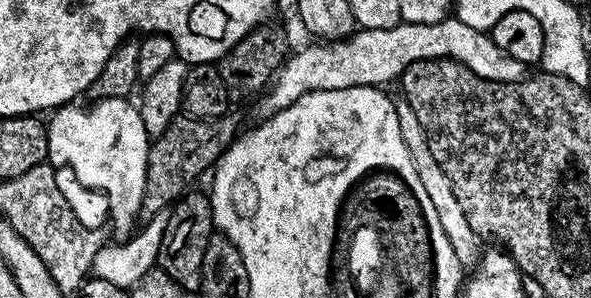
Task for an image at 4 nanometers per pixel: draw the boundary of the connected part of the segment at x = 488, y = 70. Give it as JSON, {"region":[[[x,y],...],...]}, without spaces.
{"region":[[[454,17],[439,19],[436,23],[404,21],[392,29],[360,28],[347,39],[312,44],[297,53],[292,52],[276,72],[270,89],[260,98],[260,116],[275,115],[309,92],[386,86],[385,83],[398,80],[403,71],[409,69],[409,65],[426,59],[452,59],[465,65],[465,69],[477,73],[477,77],[498,83],[516,83],[529,71],[528,64],[509,57],[509,53],[493,45],[488,32],[473,29],[473,25],[465,25],[465,21]]]}

